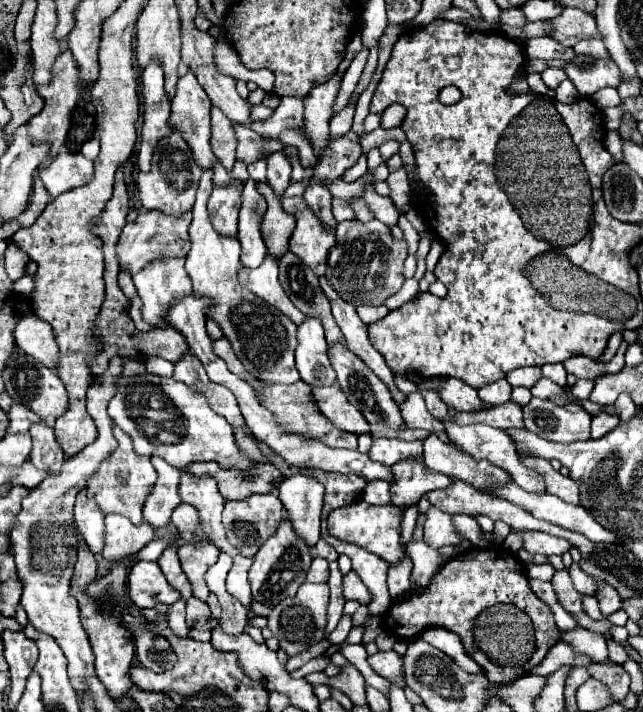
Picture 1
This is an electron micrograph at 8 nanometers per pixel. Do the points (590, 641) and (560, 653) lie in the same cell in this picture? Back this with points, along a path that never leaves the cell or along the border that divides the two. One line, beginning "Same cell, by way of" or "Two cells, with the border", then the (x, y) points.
Two cells, with the border (561, 639), (563, 642), (565, 642), (565, 644), (568, 644), (575, 651), (575, 654), (583, 655), (589, 658), (590, 663)

